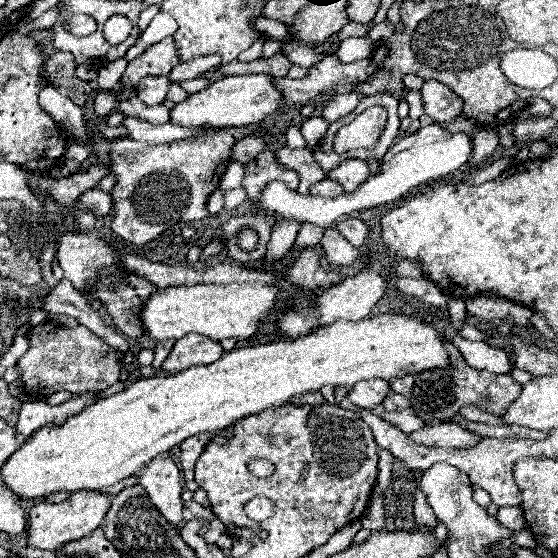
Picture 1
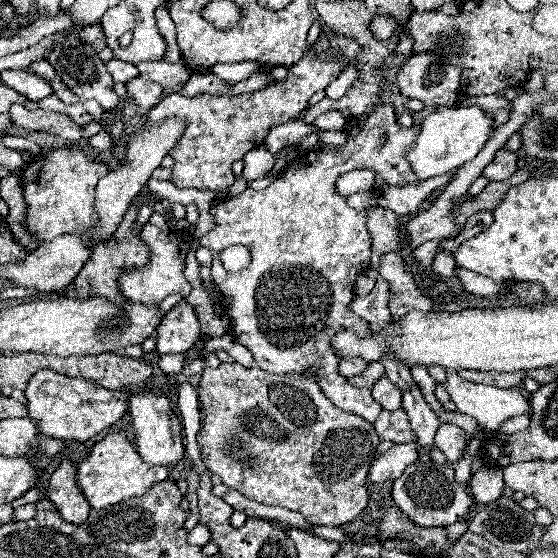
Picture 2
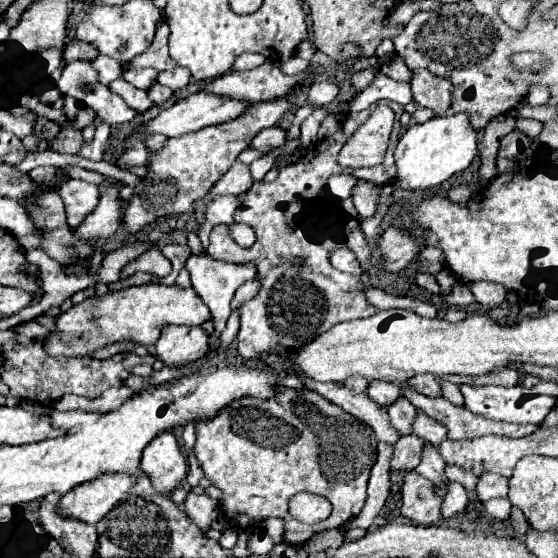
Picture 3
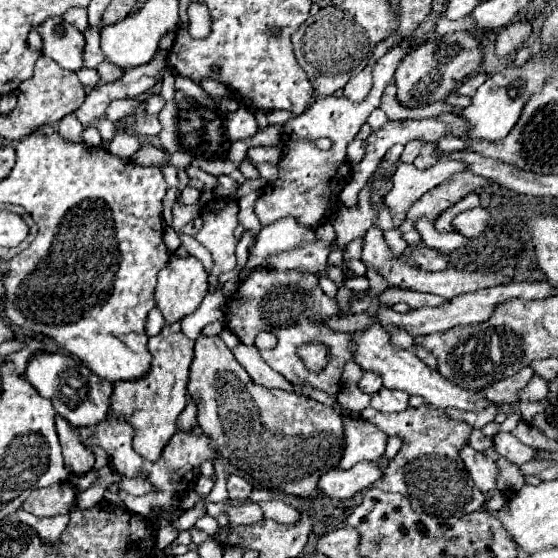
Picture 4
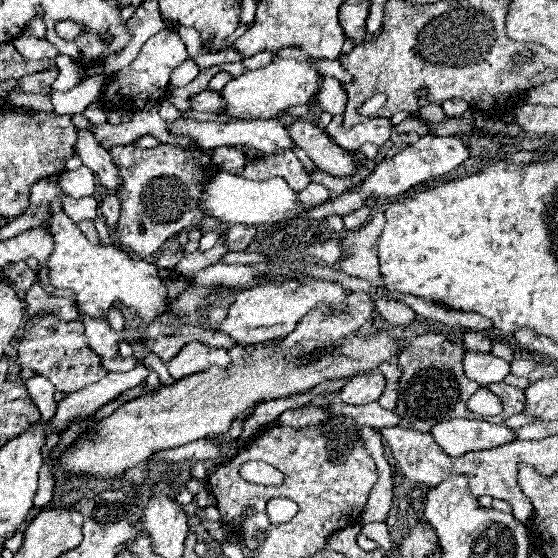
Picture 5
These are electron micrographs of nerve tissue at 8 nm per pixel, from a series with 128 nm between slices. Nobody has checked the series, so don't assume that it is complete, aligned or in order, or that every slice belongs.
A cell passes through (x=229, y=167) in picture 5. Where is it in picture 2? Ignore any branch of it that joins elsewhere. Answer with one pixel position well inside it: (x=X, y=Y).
(x=294, y=132)

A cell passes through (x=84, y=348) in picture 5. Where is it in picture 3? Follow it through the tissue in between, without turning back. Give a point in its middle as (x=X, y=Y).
(x=34, y=376)

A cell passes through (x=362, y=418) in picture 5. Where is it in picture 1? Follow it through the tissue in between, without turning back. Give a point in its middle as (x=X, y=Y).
(x=405, y=419)

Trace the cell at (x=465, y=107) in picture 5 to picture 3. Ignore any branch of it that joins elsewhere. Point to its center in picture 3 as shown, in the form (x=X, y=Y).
(x=431, y=92)

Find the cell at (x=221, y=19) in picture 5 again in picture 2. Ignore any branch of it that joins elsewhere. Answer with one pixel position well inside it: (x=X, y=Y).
(x=278, y=38)

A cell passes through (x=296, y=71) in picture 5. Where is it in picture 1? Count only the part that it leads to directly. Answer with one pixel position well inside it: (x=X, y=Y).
(x=246, y=100)

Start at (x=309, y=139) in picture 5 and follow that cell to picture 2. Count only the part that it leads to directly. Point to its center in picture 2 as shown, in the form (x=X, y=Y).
(x=382, y=223)

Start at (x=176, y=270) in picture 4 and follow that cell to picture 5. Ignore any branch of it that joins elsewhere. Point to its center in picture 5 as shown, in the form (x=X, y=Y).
(x=194, y=358)

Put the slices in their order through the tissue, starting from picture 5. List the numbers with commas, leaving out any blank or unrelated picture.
5, 1, 3, 2, 4

